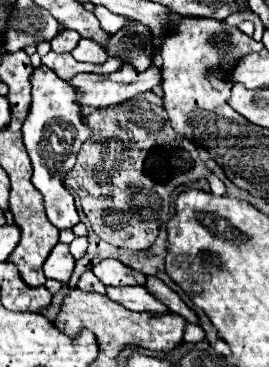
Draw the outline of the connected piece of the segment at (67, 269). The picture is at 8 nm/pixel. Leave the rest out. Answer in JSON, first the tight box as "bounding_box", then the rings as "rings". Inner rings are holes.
{"bounding_box":[43,244,75,284],"rings":[[[57,244],[51,250],[51,254],[49,254],[49,258],[47,258],[45,266],[43,266],[45,276],[53,278],[53,280],[59,280],[61,284],[69,282],[69,278],[73,274],[73,268],[75,268],[75,258],[69,254],[67,244]]]}

